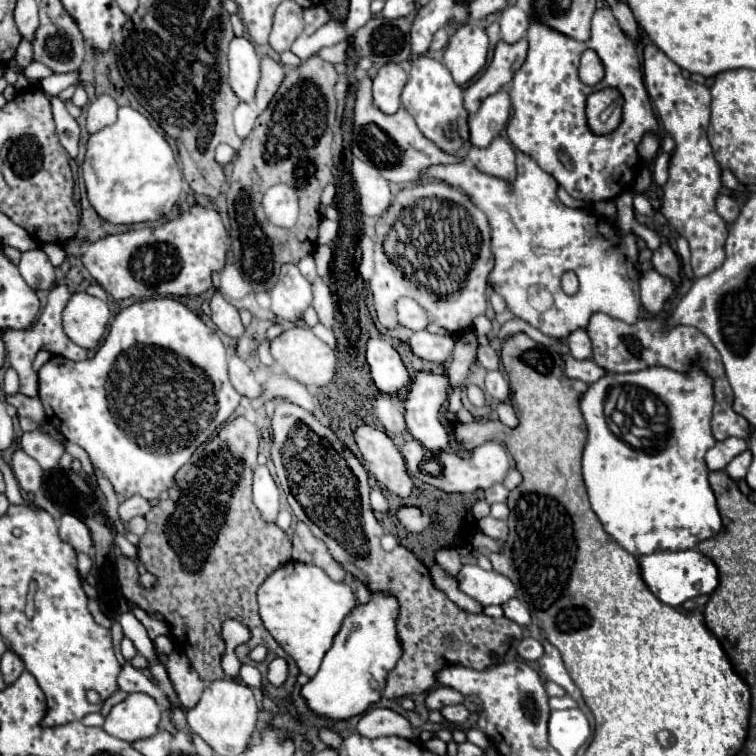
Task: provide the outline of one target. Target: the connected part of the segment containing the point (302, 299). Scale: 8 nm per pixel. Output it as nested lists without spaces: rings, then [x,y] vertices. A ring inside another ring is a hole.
[[[284,264],[280,280],[270,290],[272,312],[286,322],[302,320],[306,308],[312,304],[312,284],[300,274],[294,264]]]

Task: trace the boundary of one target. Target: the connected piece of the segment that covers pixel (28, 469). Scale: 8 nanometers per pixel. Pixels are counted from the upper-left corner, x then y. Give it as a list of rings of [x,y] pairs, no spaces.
[[[18,448],[12,454],[10,466],[12,466],[12,472],[14,472],[14,476],[16,476],[16,480],[18,480],[18,484],[20,484],[22,490],[36,492],[40,488],[40,484],[42,484],[42,468],[24,450]]]

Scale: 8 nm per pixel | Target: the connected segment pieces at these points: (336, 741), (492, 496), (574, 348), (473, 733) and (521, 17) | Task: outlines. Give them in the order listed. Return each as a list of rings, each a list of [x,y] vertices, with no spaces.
[[[322,726],[322,728],[318,730],[318,738],[320,738],[326,746],[330,746],[330,748],[338,748],[338,746],[342,744],[342,736],[340,736],[338,732],[326,728],[326,726]]]
[[[494,484],[492,488],[486,490],[486,502],[488,504],[494,504],[494,502],[506,502],[508,498],[508,488],[504,484]]]
[[[578,328],[576,332],[570,332],[568,338],[566,338],[566,342],[568,342],[570,354],[572,354],[574,358],[584,360],[584,358],[590,358],[590,356],[592,356],[592,354],[590,354],[590,352],[592,352],[592,344],[590,344],[590,338],[588,338],[586,330]]]
[[[472,728],[472,730],[468,730],[468,742],[472,742],[472,744],[476,744],[476,746],[480,746],[480,748],[488,748],[490,746],[490,740],[486,738],[486,734],[484,732],[480,732],[478,728]]]
[[[508,6],[502,16],[500,16],[500,30],[502,30],[502,40],[508,44],[518,42],[520,38],[526,36],[530,26],[530,18],[524,10],[518,6]]]

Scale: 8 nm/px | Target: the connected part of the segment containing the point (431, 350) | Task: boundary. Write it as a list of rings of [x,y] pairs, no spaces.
[[[422,330],[422,332],[414,332],[408,344],[410,344],[410,350],[418,358],[446,364],[452,356],[454,342],[456,340],[452,336],[438,336],[438,334],[428,334]]]

